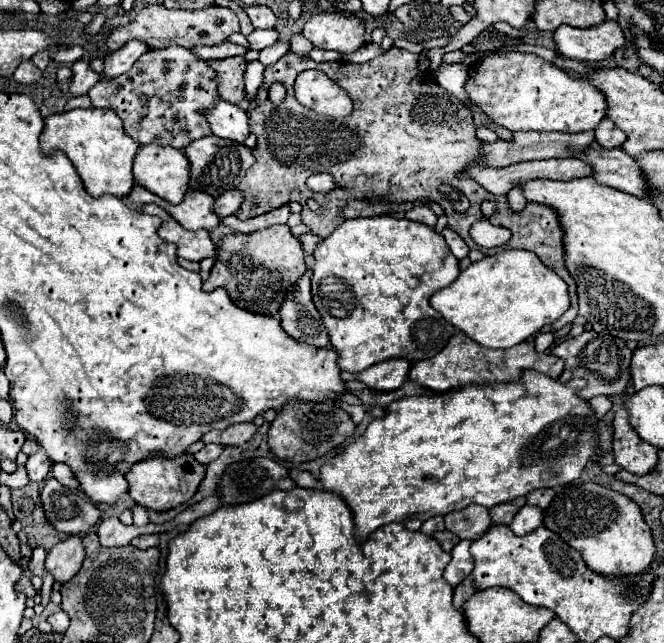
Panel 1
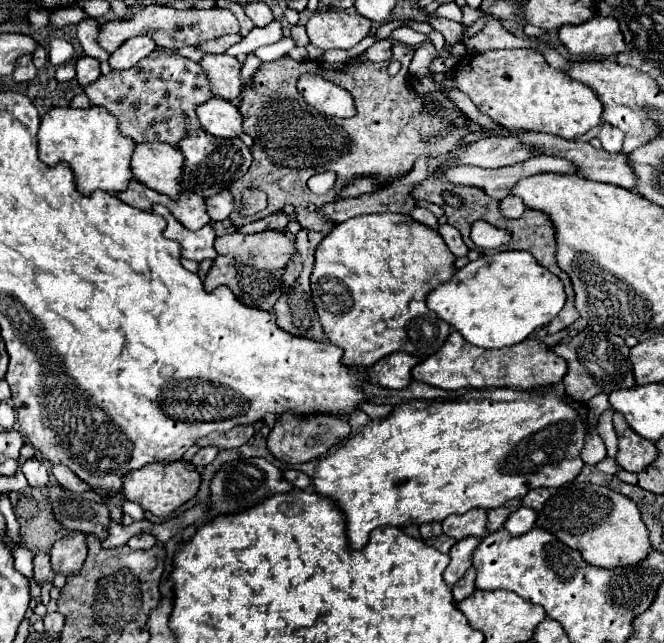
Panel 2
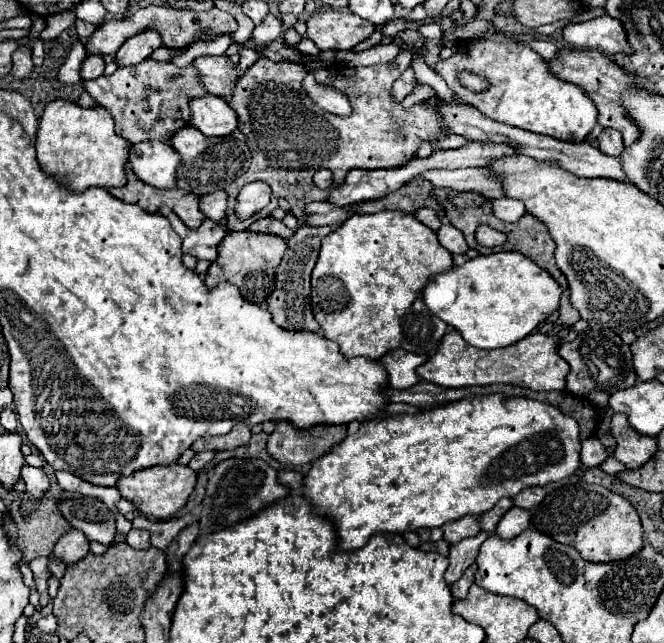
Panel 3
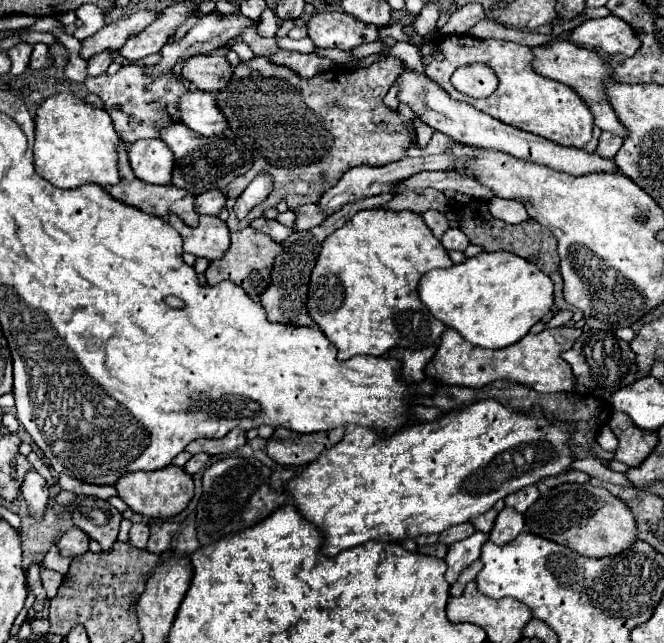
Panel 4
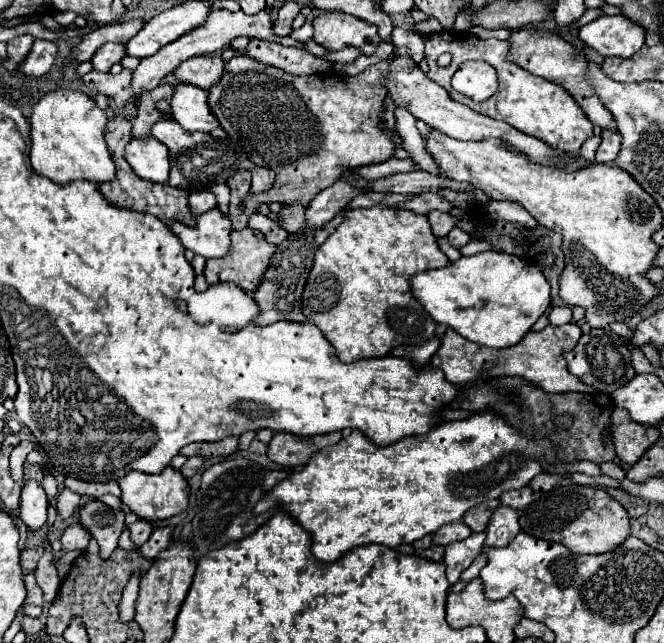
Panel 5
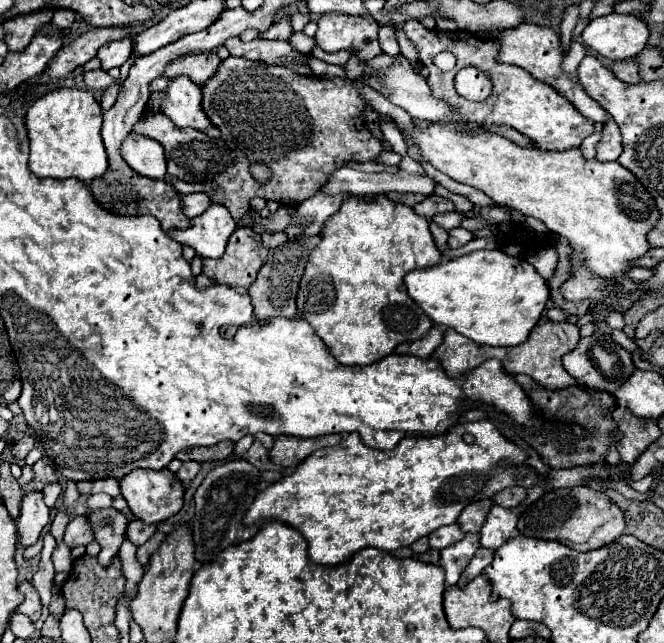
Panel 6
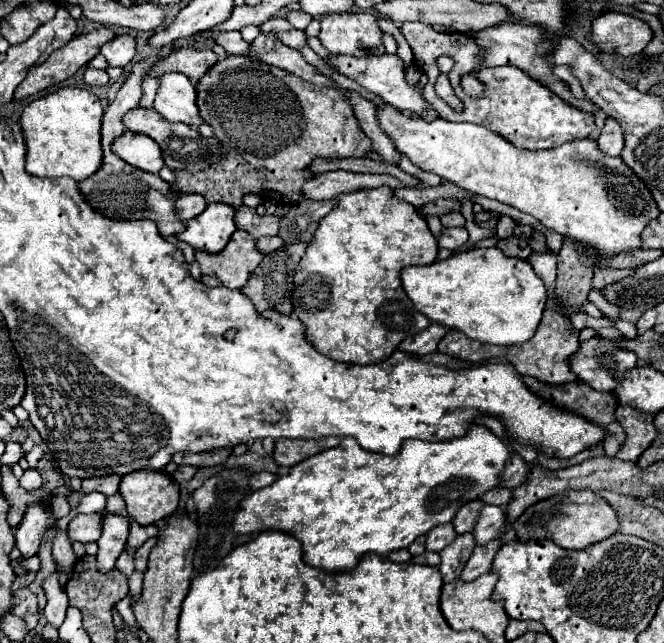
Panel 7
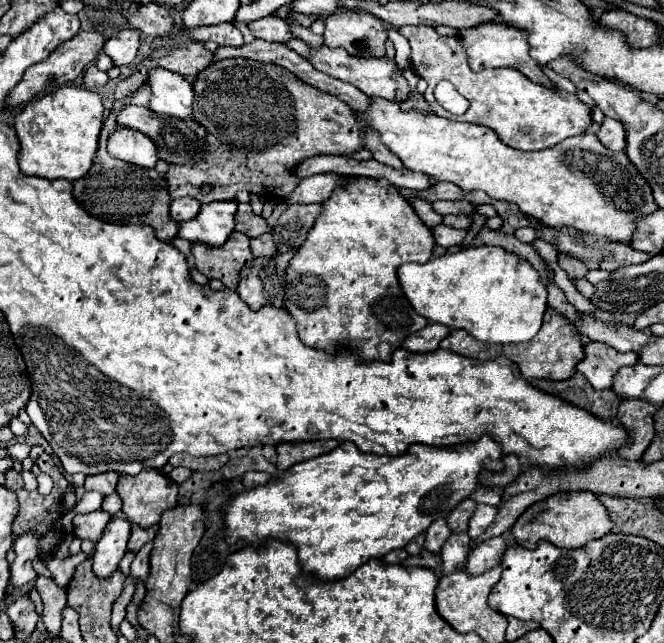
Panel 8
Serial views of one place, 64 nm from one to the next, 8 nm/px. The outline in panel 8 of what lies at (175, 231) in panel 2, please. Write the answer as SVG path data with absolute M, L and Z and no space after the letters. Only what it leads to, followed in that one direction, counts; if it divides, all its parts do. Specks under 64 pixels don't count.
M234 200L204 204L196 218L180 224L178 236L192 244L208 244L212 248L220 248L234 232L234 214Z

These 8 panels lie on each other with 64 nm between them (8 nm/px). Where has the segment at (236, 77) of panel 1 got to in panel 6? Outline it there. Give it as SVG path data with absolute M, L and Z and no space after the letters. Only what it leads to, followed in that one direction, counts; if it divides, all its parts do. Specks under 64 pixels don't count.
M204 52L204 54L188 54L184 58L174 60L172 64L168 64L164 76L168 78L176 78L176 76L188 76L194 84L204 86L216 72L220 66L220 58L216 52Z

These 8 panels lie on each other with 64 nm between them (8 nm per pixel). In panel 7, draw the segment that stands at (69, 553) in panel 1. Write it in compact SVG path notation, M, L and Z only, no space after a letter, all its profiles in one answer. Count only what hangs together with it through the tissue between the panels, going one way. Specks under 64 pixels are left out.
M78 514L68 524L68 538L70 542L96 542L100 538L100 520L102 514Z

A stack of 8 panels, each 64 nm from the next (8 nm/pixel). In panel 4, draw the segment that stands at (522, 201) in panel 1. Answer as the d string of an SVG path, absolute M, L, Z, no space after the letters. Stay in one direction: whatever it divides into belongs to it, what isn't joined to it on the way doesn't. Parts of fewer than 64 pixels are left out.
M496 196L488 202L488 206L490 206L492 216L498 218L498 220L504 220L504 222L510 222L510 224L520 224L522 220L528 220L526 208L518 200L506 200L506 198Z

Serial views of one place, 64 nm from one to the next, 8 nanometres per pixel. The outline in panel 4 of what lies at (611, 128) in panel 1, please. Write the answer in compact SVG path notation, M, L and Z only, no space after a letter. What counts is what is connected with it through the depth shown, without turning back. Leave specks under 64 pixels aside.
M602 132L596 152L598 152L600 156L604 156L604 158L614 158L616 152L620 150L622 142L624 142L624 140L622 140L620 136L616 136L616 134L612 134L612 132Z

